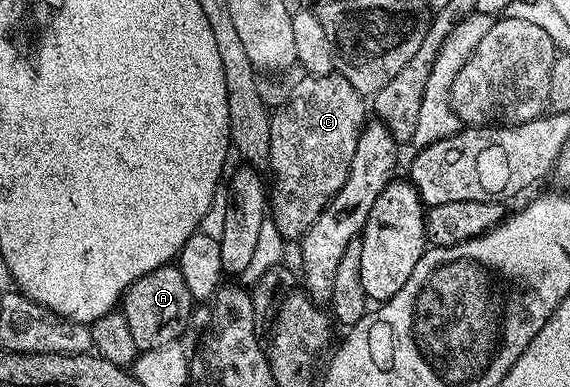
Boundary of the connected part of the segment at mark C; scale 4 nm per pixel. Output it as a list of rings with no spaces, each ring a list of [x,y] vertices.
[[[305,75],[289,91],[289,100],[278,111],[272,112],[271,153],[268,170],[273,171],[273,193],[271,189],[271,220],[285,241],[300,240],[307,228],[319,217],[321,210],[339,193],[347,173],[351,169],[351,157],[355,157],[355,145],[359,145],[361,130],[365,128],[367,116],[366,96],[361,95],[347,77],[331,75]]]

